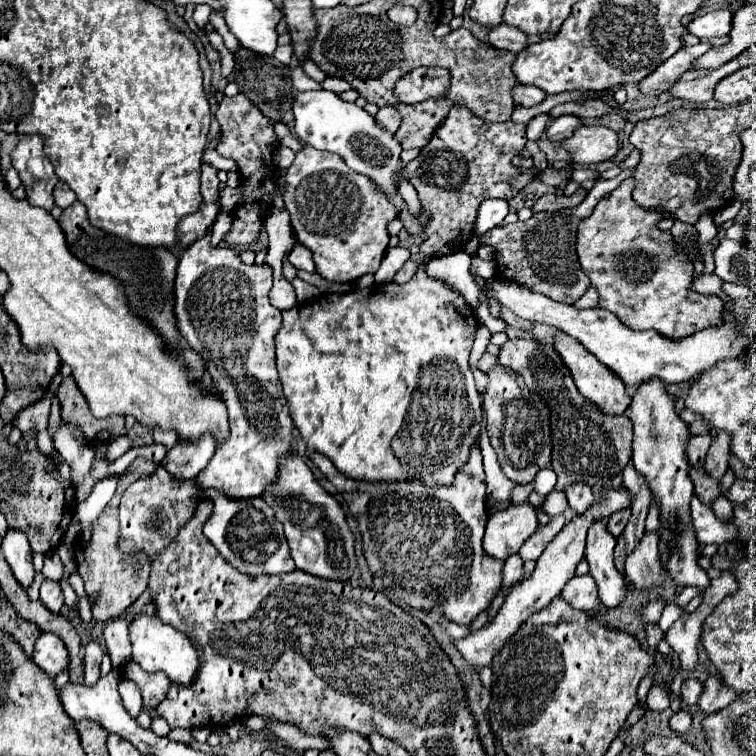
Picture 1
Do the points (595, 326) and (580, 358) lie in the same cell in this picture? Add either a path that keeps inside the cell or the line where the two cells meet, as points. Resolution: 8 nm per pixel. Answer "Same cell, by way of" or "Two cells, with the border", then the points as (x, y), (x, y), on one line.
Two cells, with the border (559, 331), (563, 331), (565, 334), (570, 335), (570, 337), (580, 341), (600, 363), (603, 363), (616, 375)

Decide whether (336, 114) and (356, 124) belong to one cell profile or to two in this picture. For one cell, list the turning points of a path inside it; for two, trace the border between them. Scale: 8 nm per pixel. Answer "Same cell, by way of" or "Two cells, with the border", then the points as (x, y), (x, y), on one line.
Same cell, by way of (346, 123)

